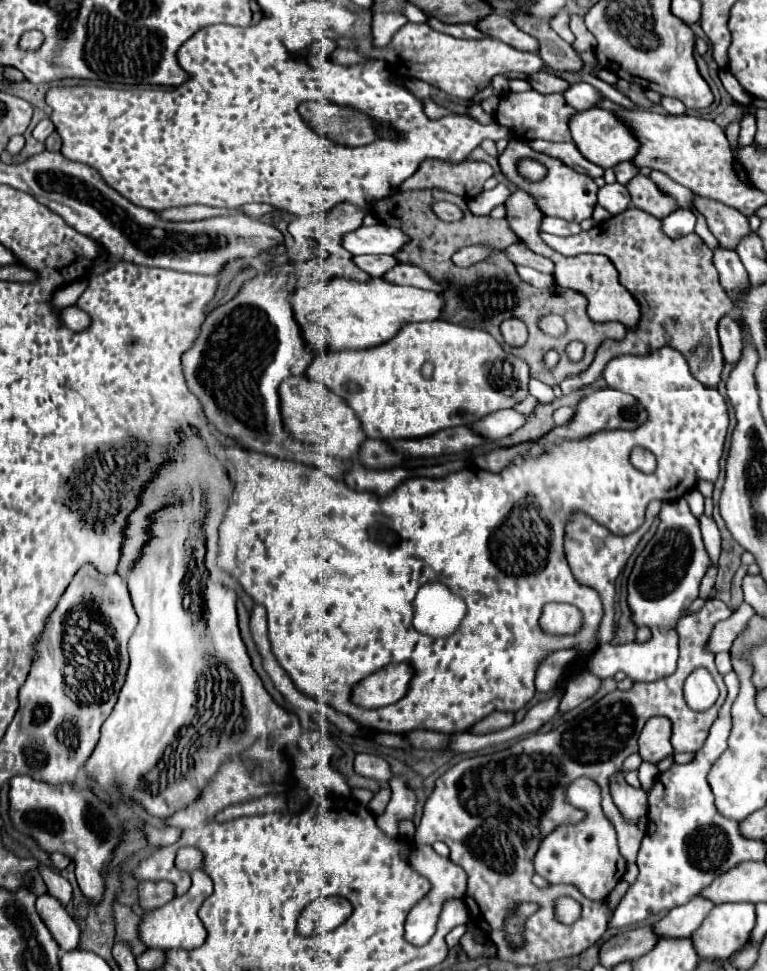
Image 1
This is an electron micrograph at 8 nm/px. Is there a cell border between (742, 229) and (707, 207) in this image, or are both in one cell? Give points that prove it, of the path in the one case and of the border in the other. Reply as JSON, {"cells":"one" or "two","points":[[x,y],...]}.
{"cells":"one","points":[[722,210]]}

